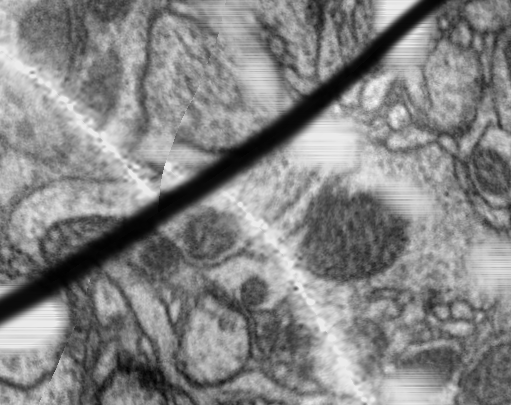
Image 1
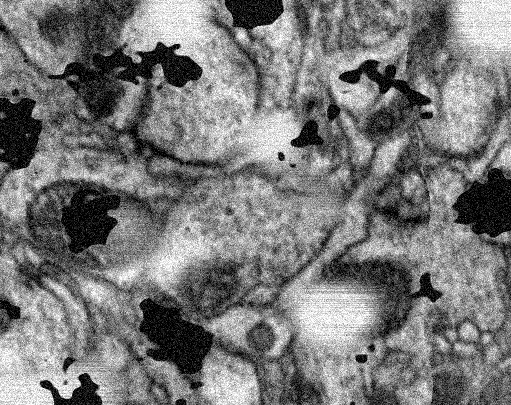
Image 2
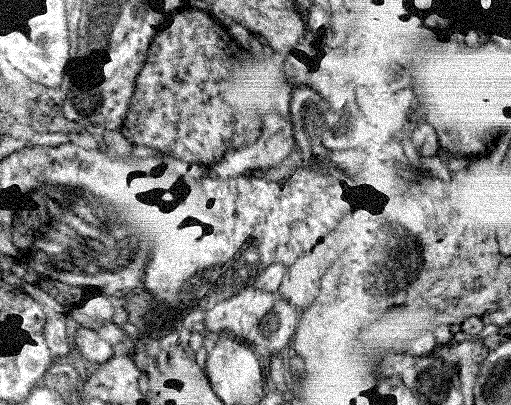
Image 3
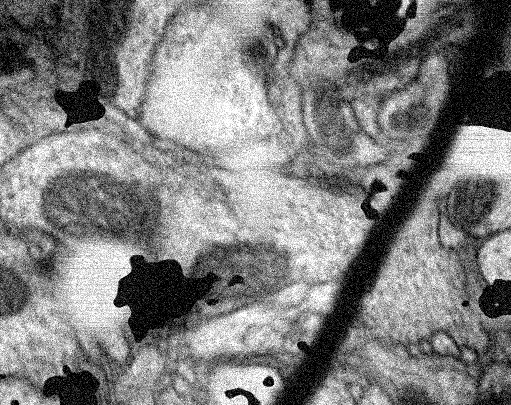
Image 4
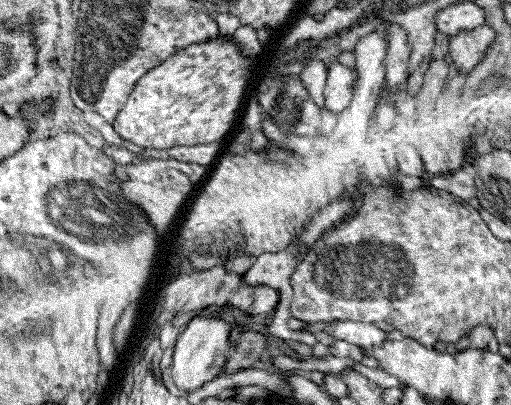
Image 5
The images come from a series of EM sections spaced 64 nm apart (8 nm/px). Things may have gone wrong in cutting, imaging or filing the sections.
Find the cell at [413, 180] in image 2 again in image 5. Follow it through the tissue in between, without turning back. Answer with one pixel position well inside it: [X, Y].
[409, 161]

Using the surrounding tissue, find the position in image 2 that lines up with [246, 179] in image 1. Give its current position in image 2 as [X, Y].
[258, 245]

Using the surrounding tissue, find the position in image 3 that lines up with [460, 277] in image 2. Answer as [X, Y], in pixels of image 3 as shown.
[473, 285]

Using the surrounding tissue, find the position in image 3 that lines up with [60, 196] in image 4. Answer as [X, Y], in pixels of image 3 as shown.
[29, 223]

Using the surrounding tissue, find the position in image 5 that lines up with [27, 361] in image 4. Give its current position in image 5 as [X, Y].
[58, 390]

